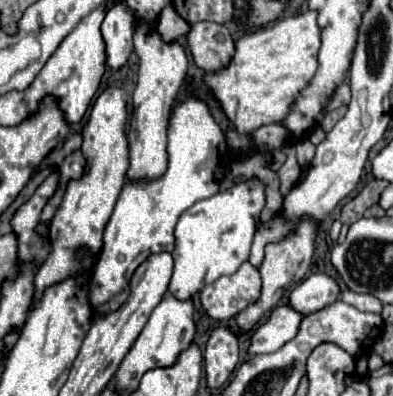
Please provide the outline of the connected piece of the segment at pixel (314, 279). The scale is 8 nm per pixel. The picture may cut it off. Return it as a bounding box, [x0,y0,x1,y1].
[289,272,341,316]

